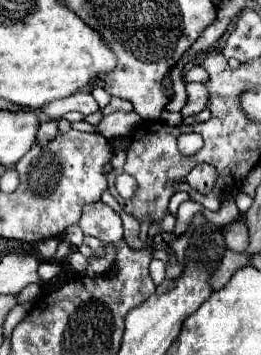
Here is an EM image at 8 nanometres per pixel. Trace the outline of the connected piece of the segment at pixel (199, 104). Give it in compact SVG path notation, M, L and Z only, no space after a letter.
M187 83L185 87L187 87L187 103L181 113L183 117L189 117L207 107L207 89L203 87L203 83Z

